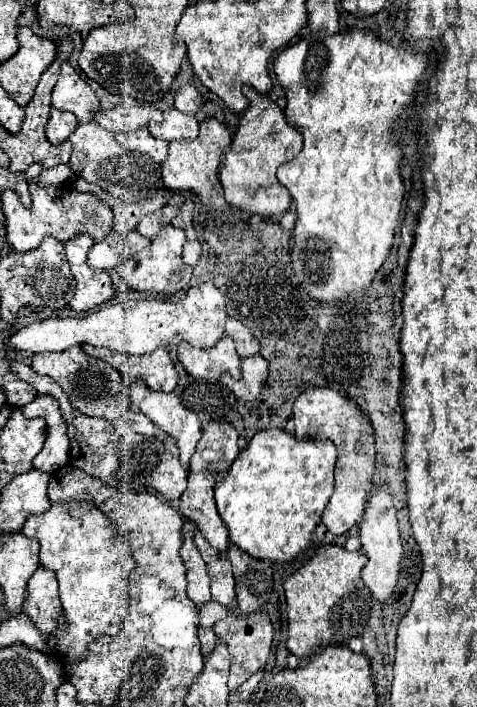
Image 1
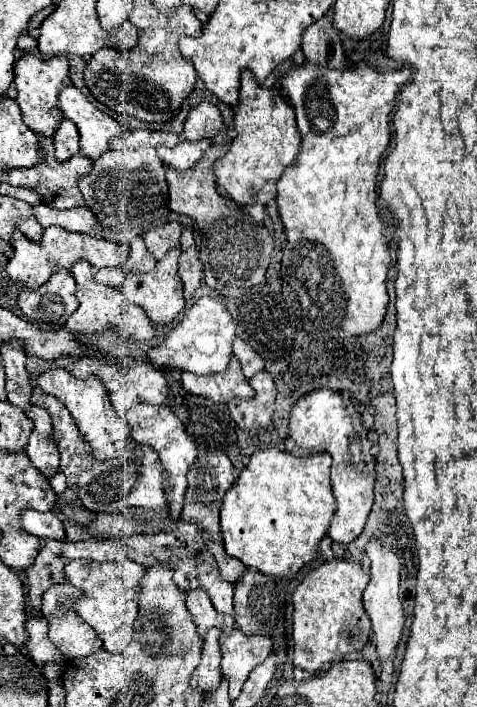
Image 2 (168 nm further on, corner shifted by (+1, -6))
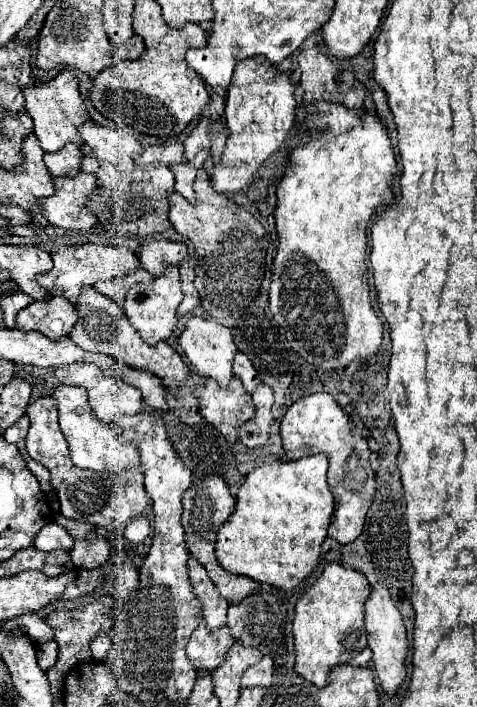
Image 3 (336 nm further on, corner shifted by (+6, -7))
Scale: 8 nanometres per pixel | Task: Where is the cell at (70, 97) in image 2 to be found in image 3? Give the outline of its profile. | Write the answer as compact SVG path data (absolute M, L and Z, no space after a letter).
M87 120L79 124L79 136L89 152L83 152L83 168L85 172L93 172L101 178L101 166L131 166L131 156L141 152L141 144L125 128L111 128Z

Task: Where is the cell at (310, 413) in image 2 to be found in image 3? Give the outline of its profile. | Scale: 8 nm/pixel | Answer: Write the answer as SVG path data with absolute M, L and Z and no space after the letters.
M319 392L305 396L291 404L281 420L283 448L289 460L299 460L311 454L327 454L329 460L327 482L335 498L335 512L329 526L329 538L339 544L349 544L363 532L365 514L373 502L375 494L375 472L369 464L367 440L353 436L355 422L343 412L331 394Z

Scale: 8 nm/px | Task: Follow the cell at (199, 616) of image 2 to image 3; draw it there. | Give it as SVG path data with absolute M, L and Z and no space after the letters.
M201 616L199 626L195 628L187 644L187 656L197 670L207 668L213 672L221 664L221 660L225 658L225 652L231 648L233 642L235 640L231 638L227 626L219 628L219 632L207 632L207 624Z

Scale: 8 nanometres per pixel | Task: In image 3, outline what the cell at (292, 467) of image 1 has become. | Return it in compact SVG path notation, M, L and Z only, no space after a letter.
M325 454L257 466L239 486L233 514L219 526L217 560L227 572L279 588L295 588L319 560L331 514L333 496L327 488Z

